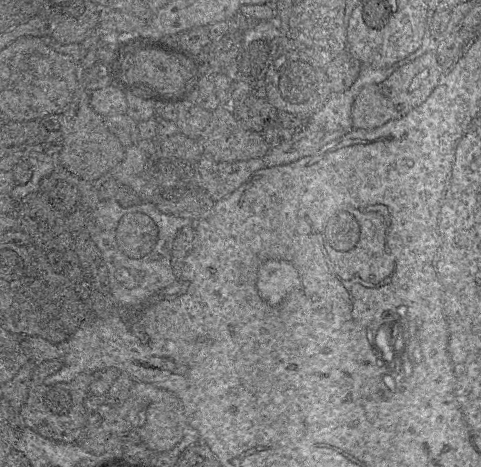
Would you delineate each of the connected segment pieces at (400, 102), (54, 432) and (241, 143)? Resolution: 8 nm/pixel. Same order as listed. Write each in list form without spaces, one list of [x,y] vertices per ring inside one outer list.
[[[434,51],[400,67],[385,81],[364,86],[356,96],[351,112],[353,129],[375,129],[386,122],[405,116],[420,106],[437,87],[442,69]]]
[[[61,359],[37,364],[30,381],[28,398],[20,409],[20,416],[23,426],[41,436],[58,442],[73,443],[77,441],[87,418],[85,399],[90,394],[92,374],[80,373],[71,382],[46,385],[45,379],[59,371],[62,365]]]
[[[228,105],[212,111],[210,123],[198,140],[204,153],[220,162],[263,158],[270,149],[263,135],[243,127]]]

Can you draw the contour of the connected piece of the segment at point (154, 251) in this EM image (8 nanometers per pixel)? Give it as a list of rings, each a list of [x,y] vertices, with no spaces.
[[[44,145],[27,151],[26,159],[33,166],[32,178],[26,184],[17,184],[10,194],[16,200],[21,200],[29,193],[39,191],[42,179],[54,170],[58,180],[77,186],[81,195],[80,208],[85,216],[84,229],[101,251],[109,271],[110,294],[121,310],[145,303],[175,282],[177,277],[171,264],[173,242],[182,227],[194,226],[194,220],[165,214],[150,202],[123,207],[116,199],[102,200],[92,182],[78,177],[57,163],[57,157],[44,151]]]

